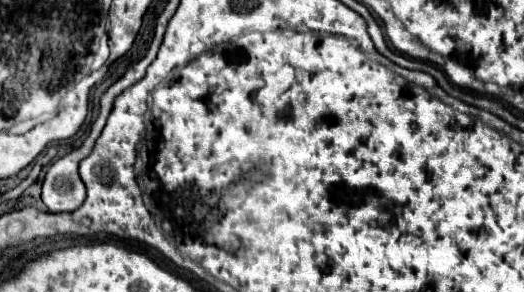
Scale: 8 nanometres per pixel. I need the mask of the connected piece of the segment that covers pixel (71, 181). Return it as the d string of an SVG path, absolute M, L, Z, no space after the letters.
M87 137L79 149L67 153L65 157L57 159L51 165L51 169L45 175L43 193L41 193L41 199L49 211L65 213L65 211L75 211L83 205L85 185L79 177L79 163L91 153L93 145L95 141Z

